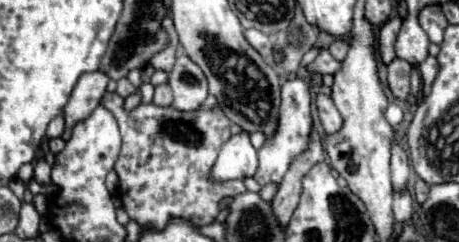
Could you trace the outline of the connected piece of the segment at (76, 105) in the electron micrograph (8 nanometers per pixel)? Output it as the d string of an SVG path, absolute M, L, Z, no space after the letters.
M89 72L77 80L69 102L63 108L63 114L65 114L63 140L69 140L73 126L77 122L89 118L91 112L95 110L95 106L99 106L101 96L105 94L107 82L109 82L109 78L103 72Z

